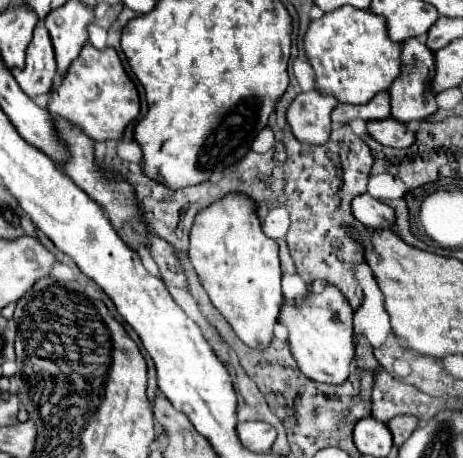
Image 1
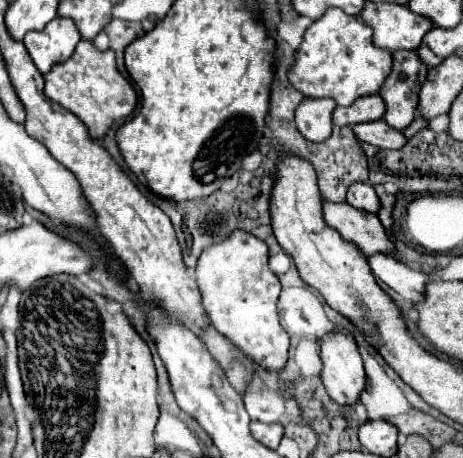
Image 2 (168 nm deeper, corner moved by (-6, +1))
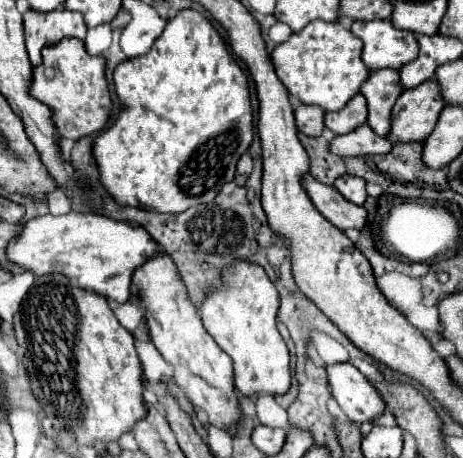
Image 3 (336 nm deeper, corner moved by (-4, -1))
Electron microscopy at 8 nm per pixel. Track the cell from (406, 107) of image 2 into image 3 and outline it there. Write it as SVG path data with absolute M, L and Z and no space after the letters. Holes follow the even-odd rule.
M374 71L374 75L362 83L360 93L368 105L366 123L376 135L386 137L390 131L390 111L402 93L398 87L398 71Z

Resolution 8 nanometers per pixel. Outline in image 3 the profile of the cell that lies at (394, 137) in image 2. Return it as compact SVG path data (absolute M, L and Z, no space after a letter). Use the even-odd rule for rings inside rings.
M364 123L346 135L336 135L328 149L332 155L346 159L360 155L386 155L386 151L392 149L392 143L386 137L374 135L374 131Z

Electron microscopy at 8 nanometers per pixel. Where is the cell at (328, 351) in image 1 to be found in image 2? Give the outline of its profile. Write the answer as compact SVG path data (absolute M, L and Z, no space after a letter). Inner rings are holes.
M334 329L332 333L326 333L318 341L318 345L320 345L320 359L322 359L320 379L322 379L328 395L340 405L350 405L350 403L358 401L360 391L364 389L364 383L366 383L366 375L364 375L362 357L358 353L354 337L352 335L344 335L340 329Z

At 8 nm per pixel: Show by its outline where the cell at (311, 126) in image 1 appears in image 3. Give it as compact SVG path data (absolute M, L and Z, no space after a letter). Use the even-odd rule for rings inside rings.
M300 105L294 111L296 115L296 127L300 133L308 137L318 137L324 129L324 111L320 107L306 107Z

